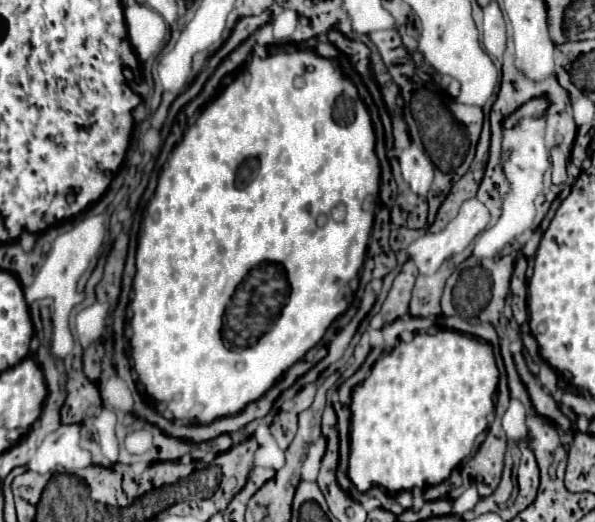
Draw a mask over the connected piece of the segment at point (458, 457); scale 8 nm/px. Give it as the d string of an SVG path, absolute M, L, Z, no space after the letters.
M439 329L433 335L415 333L409 343L399 343L389 355L381 357L373 365L369 377L353 389L349 479L359 491L381 485L391 493L409 491L413 487L427 489L443 483L451 471L471 455L477 435L489 427L497 383L499 369L493 347L479 337L453 329Z

